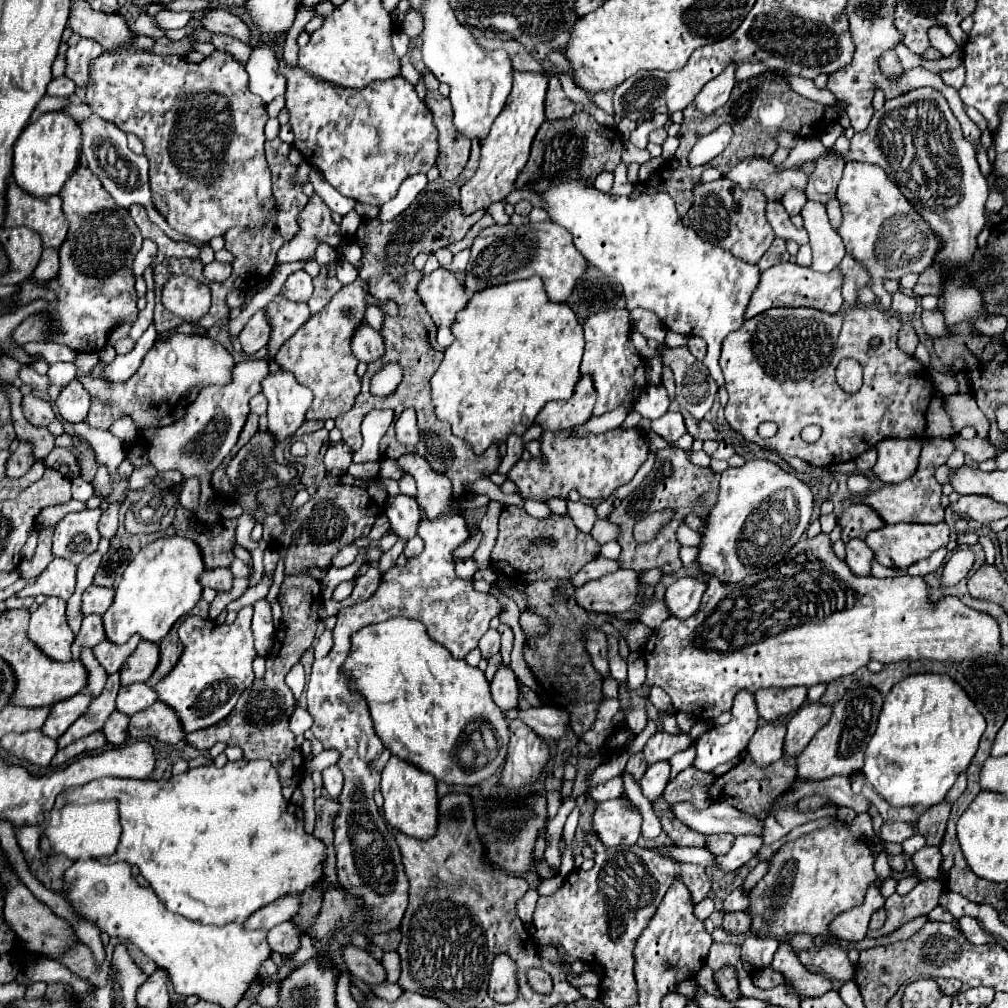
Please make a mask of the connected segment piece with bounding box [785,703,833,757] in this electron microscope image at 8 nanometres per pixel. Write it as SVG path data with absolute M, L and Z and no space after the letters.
M807 703L797 713L793 713L787 721L787 737L785 737L785 753L797 757L803 747L813 739L813 735L825 727L831 719L831 705L821 703Z

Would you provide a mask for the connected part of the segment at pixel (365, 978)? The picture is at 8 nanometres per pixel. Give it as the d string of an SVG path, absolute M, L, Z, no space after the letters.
M347 943L341 949L341 955L343 955L343 961L349 967L349 971L359 981L363 981L367 985L375 985L375 983L383 983L385 981L385 969L371 953Z

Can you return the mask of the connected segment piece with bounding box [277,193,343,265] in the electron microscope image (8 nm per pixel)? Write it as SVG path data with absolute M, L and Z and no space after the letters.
M315 193L301 211L297 223L297 235L277 251L277 265L313 257L319 243L337 248L343 240L339 226L332 219L332 211Z

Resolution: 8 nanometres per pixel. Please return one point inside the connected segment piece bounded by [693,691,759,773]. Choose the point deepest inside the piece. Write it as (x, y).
(720, 744)

